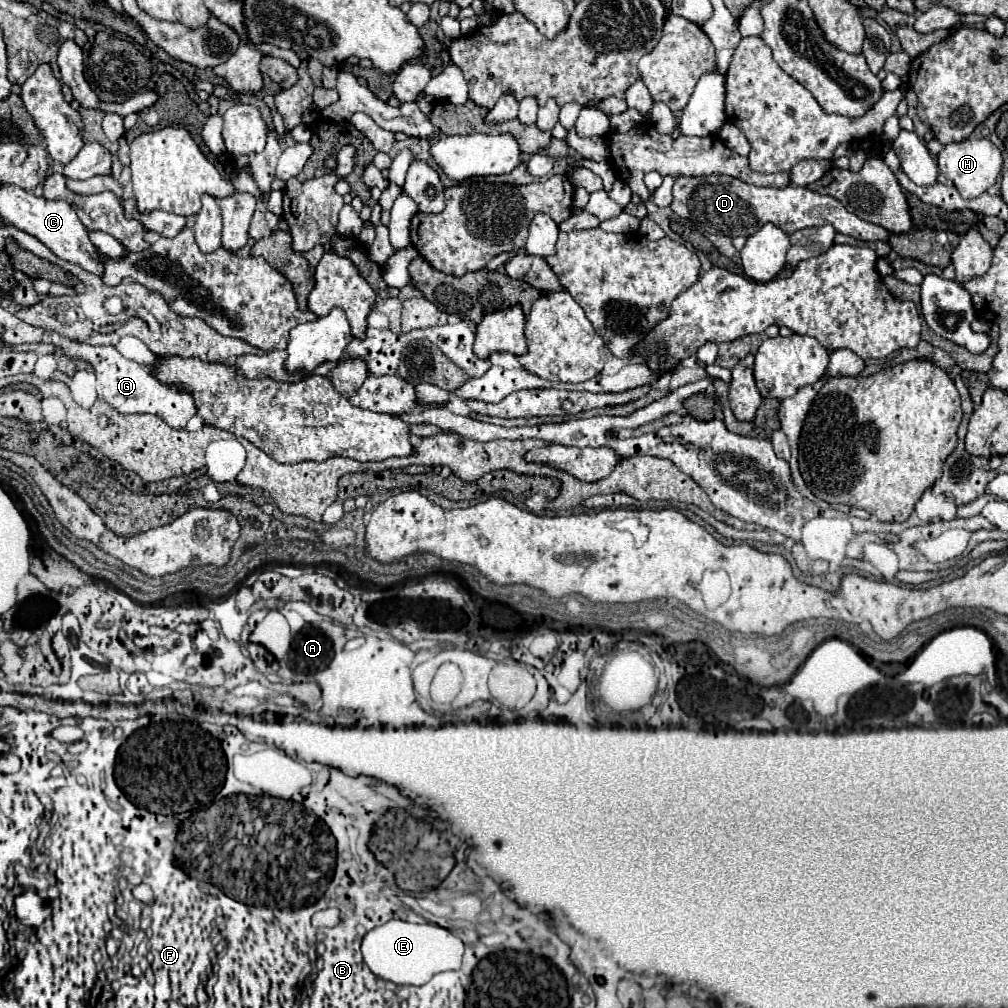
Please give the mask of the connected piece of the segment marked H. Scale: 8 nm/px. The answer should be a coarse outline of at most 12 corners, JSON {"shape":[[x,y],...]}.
{"shape":[[990,139],[946,145],[938,167],[964,199],[996,183],[1002,153]]}

